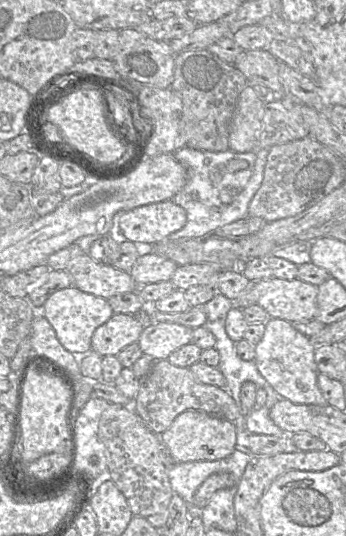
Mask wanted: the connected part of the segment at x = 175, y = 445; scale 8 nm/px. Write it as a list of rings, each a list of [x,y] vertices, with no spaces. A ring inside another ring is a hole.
[[[189,409],[179,414],[160,437],[171,458],[178,463],[220,460],[236,449],[234,422],[210,416],[200,410]]]

